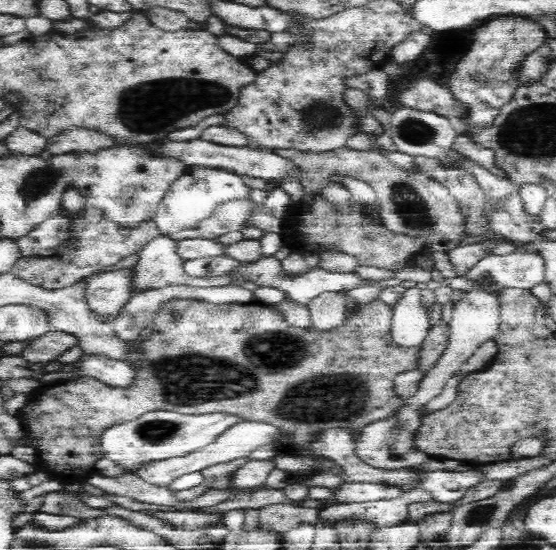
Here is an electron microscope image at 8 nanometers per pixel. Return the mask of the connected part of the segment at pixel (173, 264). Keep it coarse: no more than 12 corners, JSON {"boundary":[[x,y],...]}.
{"boundary":[[151,240],[128,270],[129,293],[171,285],[233,284],[227,275],[193,277],[175,253],[176,242]]}

